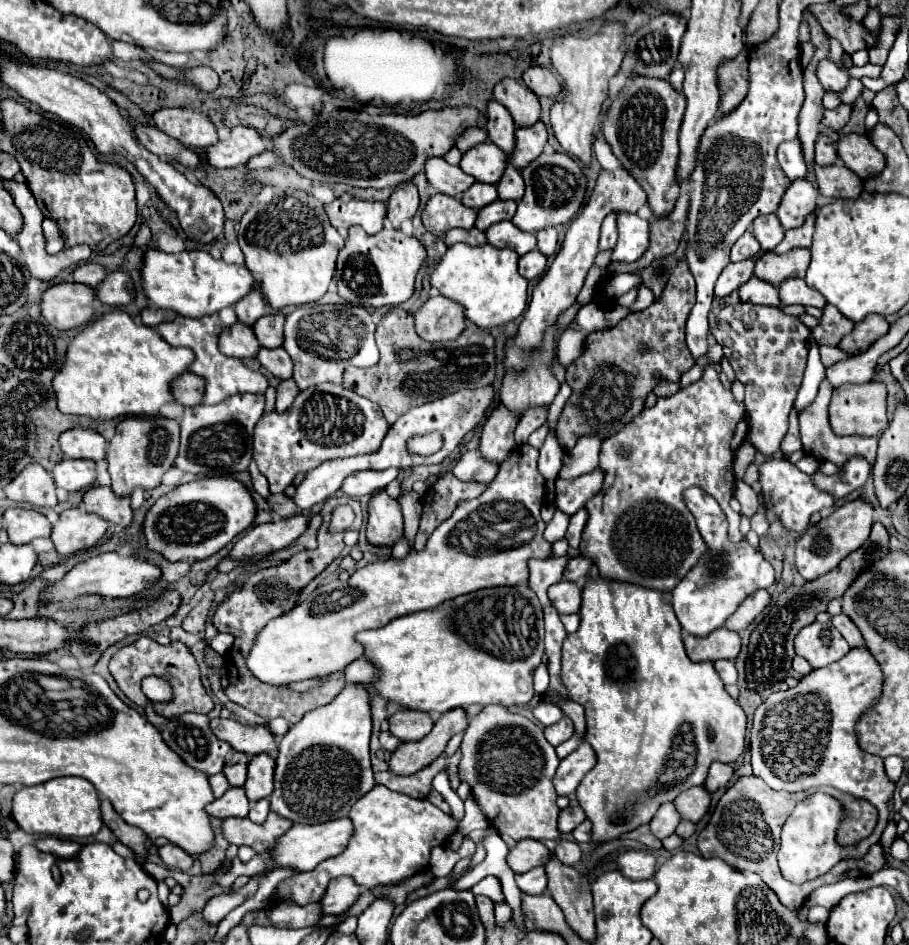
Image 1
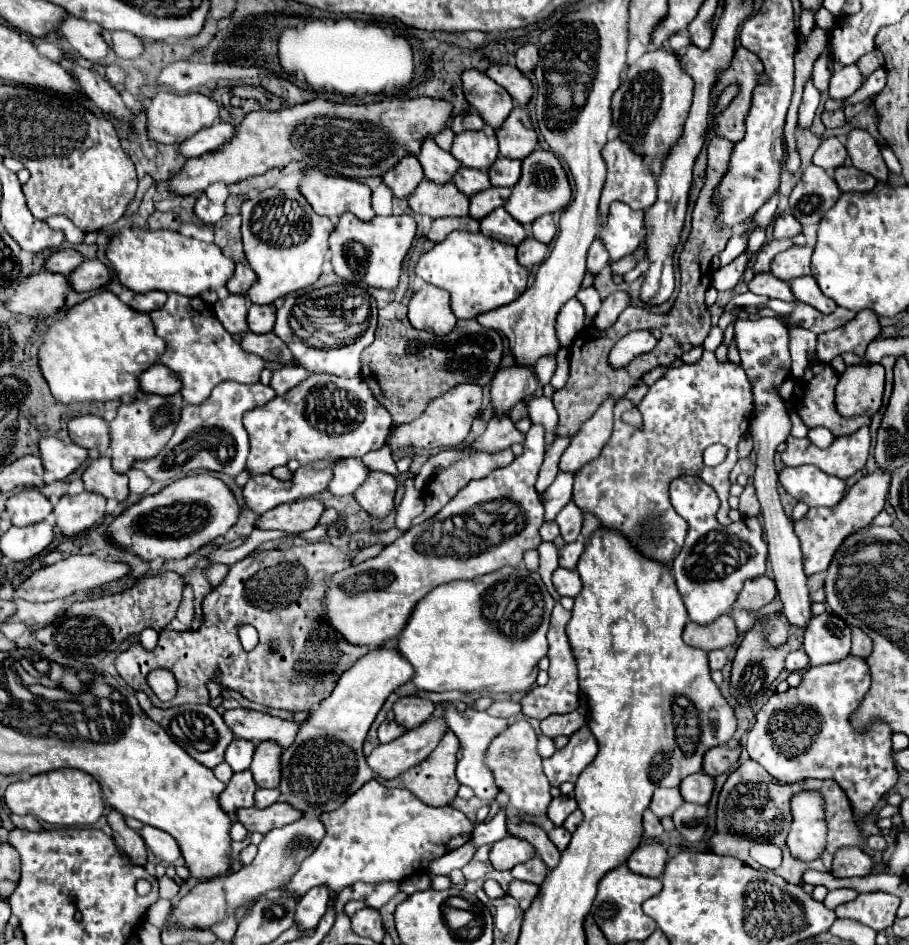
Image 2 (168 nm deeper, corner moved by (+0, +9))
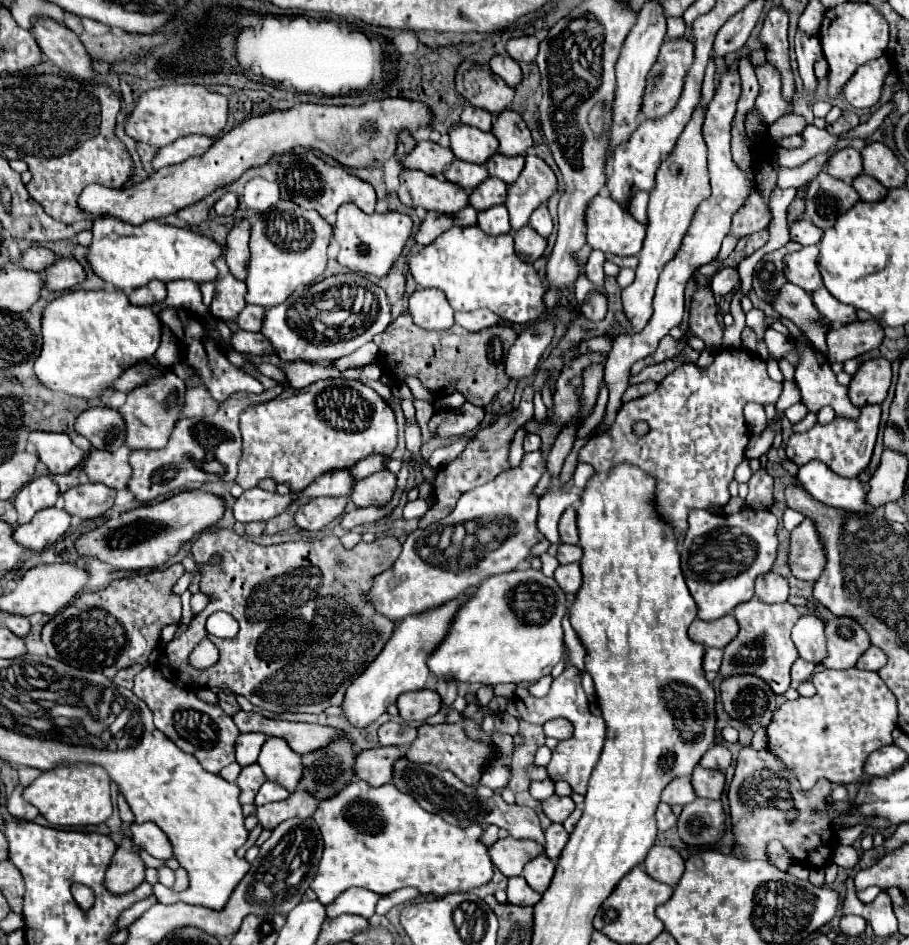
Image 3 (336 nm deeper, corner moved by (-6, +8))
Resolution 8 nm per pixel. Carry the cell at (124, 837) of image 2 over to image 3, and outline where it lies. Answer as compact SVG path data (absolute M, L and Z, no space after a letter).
M124 838L118 846L110 868L106 870L104 886L112 894L126 894L144 882L144 862L138 852L134 852L132 840Z

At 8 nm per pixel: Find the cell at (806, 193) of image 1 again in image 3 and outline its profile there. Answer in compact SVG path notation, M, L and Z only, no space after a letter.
M820 172L808 186L806 218L820 228L830 228L834 222L860 200L858 192L828 172Z

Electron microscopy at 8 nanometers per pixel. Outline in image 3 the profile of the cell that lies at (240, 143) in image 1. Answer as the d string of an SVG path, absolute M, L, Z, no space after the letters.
M198 134L182 136L170 146L164 146L156 152L156 156L152 158L152 168L160 170L164 166L180 164L192 156L202 156L212 146L212 142L214 138L208 138L208 136L198 136Z

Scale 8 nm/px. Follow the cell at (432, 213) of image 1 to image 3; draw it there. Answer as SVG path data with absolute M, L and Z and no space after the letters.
M422 170L400 172L398 198L410 208L438 210L442 214L454 214L468 204L468 194L462 186L440 176L428 176Z

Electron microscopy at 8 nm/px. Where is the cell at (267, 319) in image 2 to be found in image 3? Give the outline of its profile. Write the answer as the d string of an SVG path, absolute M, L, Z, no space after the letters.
M246 306L242 310L242 314L238 314L236 324L242 330L248 330L248 332L260 332L262 318L264 318L264 308L262 306Z

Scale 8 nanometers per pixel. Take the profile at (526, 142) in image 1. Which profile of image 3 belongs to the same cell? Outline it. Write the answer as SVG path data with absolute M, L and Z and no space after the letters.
M502 110L496 116L496 120L492 124L492 132L496 134L496 138L500 142L498 152L502 152L502 154L518 156L518 154L524 154L532 146L530 130L526 128L524 120L512 110Z

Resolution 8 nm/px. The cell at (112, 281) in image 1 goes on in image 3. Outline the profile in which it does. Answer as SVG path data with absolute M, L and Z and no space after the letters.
M60 258L42 272L42 280L44 288L52 292L72 290L84 280L84 268L74 258Z

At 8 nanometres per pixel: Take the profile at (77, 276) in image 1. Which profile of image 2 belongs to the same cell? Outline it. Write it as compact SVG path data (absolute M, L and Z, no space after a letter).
M62 249L62 251L56 251L48 257L46 261L46 271L50 273L60 273L60 275L72 275L74 269L84 263L84 255L78 253L76 249Z

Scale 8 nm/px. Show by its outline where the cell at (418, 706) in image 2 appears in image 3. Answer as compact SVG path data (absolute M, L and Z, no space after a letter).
M418 690L400 694L396 706L406 722L424 722L442 708L442 700L436 690Z

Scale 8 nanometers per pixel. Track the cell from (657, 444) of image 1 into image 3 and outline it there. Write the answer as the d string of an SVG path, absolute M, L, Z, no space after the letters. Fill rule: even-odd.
M720 348L714 356L714 362L700 370L696 364L682 364L670 372L652 394L630 400L622 404L616 414L616 420L598 436L590 438L588 444L580 450L578 462L588 462L596 472L610 472L616 464L630 462L642 468L646 474L656 478L656 508L666 522L674 526L676 532L684 534L688 530L688 514L694 509L723 507L730 500L728 484L734 480L736 466L744 460L744 452L750 440L750 430L744 420L742 408L746 402L758 404L776 404L782 392L782 384L774 382L766 372L766 362L754 358L754 352L746 348ZM634 422L646 422L648 432L644 436L634 434Z

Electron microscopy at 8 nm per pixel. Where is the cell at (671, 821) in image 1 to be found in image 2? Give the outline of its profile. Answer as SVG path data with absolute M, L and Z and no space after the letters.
M656 789L650 803L650 811L656 813L656 817L670 817L682 803L684 799L678 789Z

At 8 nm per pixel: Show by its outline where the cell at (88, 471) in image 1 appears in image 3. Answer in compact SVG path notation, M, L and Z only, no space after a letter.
M30 432L28 440L34 444L38 458L48 466L50 474L66 474L84 458L84 452L72 444L68 434Z

